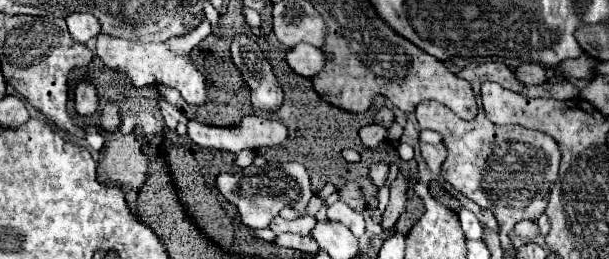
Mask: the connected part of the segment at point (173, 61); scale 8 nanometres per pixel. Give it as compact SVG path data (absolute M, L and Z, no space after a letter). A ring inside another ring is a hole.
M99 33L97 35L97 55L107 67L123 71L129 77L129 83L133 87L167 85L167 87L177 89L189 105L201 105L207 99L205 75L201 75L197 61L191 57L191 53L185 53L185 55L173 53L173 49L169 47L167 41L141 43L141 41L127 41L127 39L117 39L117 37Z

